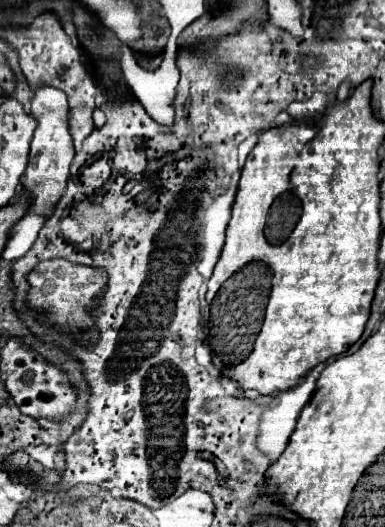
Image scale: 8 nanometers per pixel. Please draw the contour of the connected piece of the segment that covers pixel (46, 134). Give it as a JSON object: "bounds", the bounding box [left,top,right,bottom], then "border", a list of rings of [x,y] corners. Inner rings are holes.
{"bounds":[22,85,74,217],"border":[[[52,85],[36,87],[30,103],[32,103],[32,115],[38,119],[38,127],[34,131],[30,161],[22,177],[22,187],[28,191],[32,199],[30,213],[42,213],[50,217],[52,207],[58,203],[58,199],[64,193],[64,187],[70,175],[70,163],[74,157],[74,143],[72,143],[72,135],[68,127],[70,107],[68,107],[66,93]]]}

